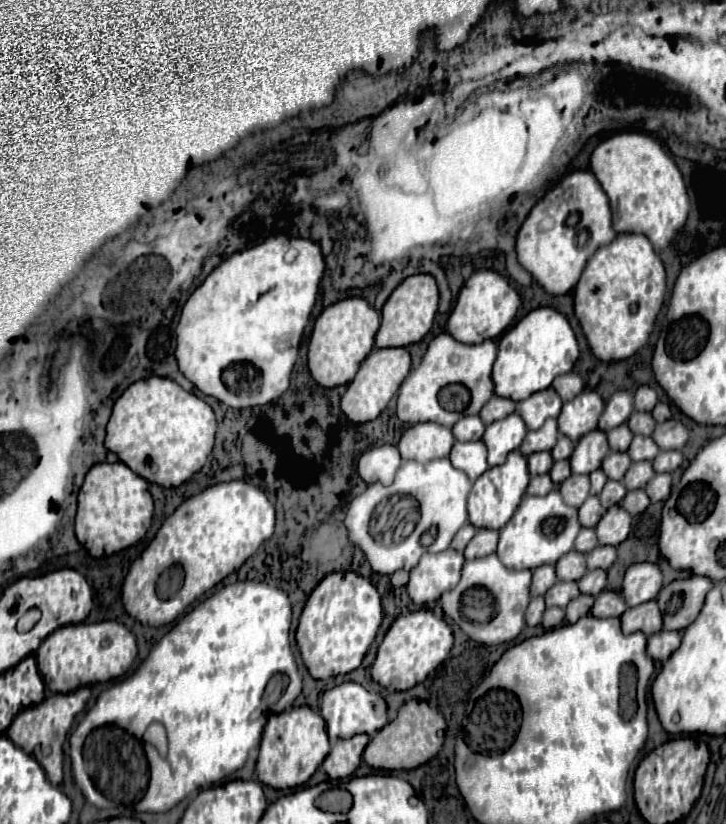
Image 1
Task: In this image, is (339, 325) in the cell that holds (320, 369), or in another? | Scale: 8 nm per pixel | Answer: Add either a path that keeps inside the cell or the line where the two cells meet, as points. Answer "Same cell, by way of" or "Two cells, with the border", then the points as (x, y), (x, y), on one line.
Same cell, by way of (331, 367), (332, 339)

